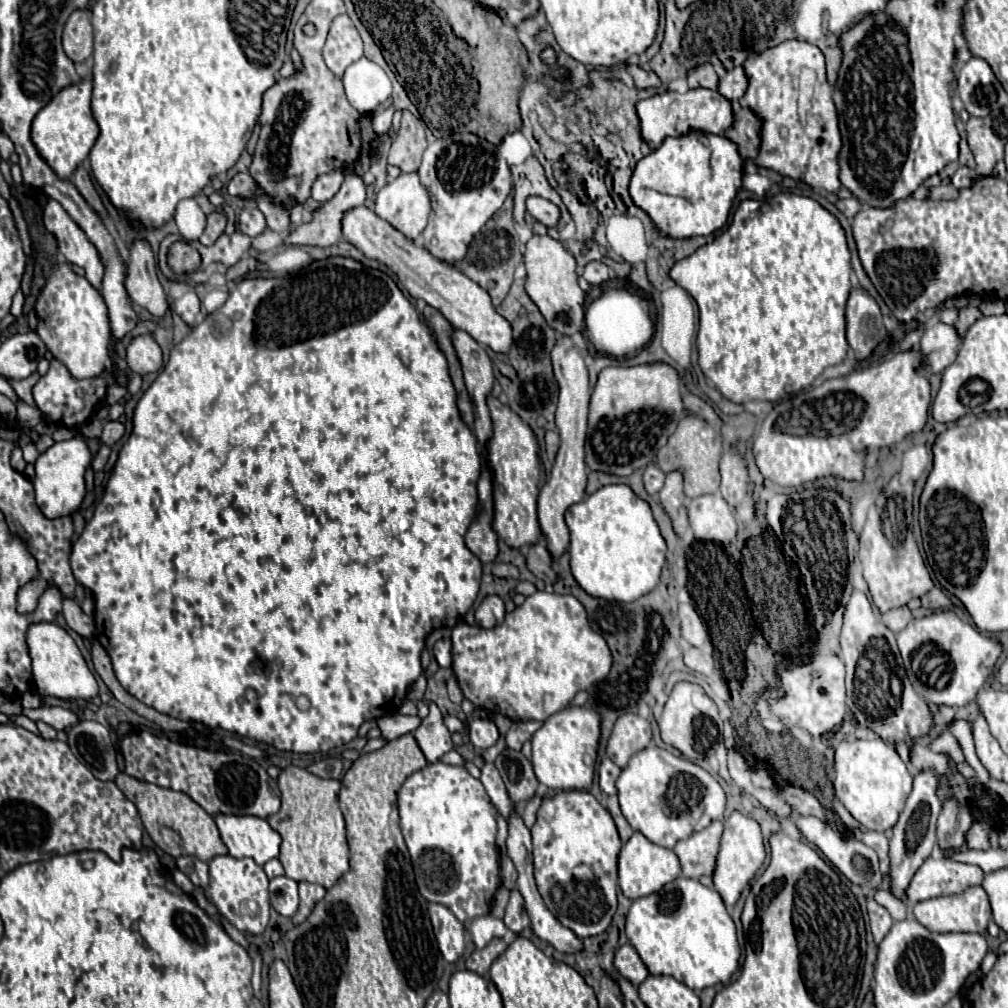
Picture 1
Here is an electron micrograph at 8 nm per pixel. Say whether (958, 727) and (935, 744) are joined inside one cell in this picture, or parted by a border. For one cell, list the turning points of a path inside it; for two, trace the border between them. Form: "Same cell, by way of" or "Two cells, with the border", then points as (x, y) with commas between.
Two cells, with the border (949, 731), (958, 740), (968, 765), (976, 772), (976, 777), (980, 783)

